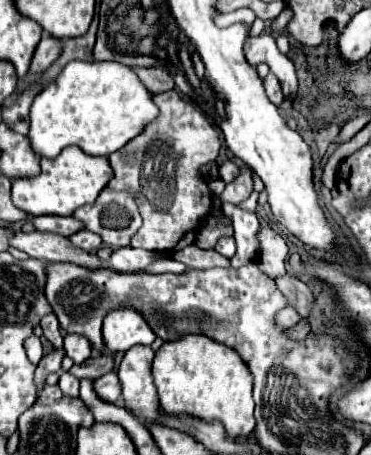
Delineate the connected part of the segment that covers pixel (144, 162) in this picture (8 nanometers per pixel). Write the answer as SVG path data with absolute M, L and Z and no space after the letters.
M163 92L153 96L155 104L159 106L161 114L155 122L151 122L141 136L133 138L129 144L121 148L121 152L113 152L109 156L111 168L115 170L113 180L107 184L109 188L117 192L131 192L137 200L137 208L143 218L143 226L137 230L137 234L131 240L133 248L145 248L145 250L163 250L163 252L177 252L189 244L195 242L197 232L201 228L201 222L209 216L213 206L213 192L209 190L209 184L201 178L201 166L213 162L219 156L219 134L208 116L201 112L201 108L189 100L185 100L175 92Z

